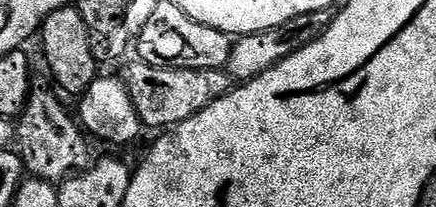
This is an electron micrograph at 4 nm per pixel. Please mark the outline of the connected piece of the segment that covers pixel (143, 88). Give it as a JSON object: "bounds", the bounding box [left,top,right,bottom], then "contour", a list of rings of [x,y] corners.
{"bounds":[120,61,232,129],"contour":[[[133,61],[126,67],[126,72],[120,75],[123,83],[126,84],[128,93],[132,97],[132,105],[136,105],[136,113],[140,117],[143,128],[162,127],[158,129],[169,129],[175,127],[178,123],[188,121],[196,113],[200,113],[212,101],[224,97],[232,90],[232,80],[230,74],[225,69],[176,69],[175,67],[157,67],[148,65],[141,61]]]}

